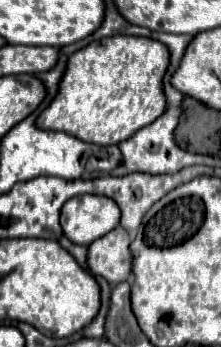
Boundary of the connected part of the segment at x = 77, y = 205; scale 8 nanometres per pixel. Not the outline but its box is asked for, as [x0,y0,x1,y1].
[60,196,120,244]

